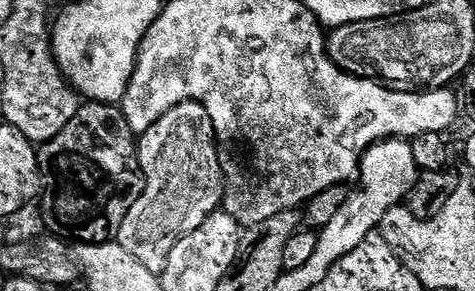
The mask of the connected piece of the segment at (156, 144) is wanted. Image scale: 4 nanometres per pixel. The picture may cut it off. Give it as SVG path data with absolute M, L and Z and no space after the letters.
M184 102L171 112L167 112L145 134L140 135L137 147L137 159L141 165L141 177L143 185L141 195L131 204L123 224L119 228L115 241L122 246L143 268L151 273L160 275L162 268L167 264L167 256L171 256L171 248L183 240L203 220L207 220L212 214L222 209L225 197L225 180L221 172L222 155L217 155L219 143L217 133L213 130L211 116L207 116L207 108L198 102Z

